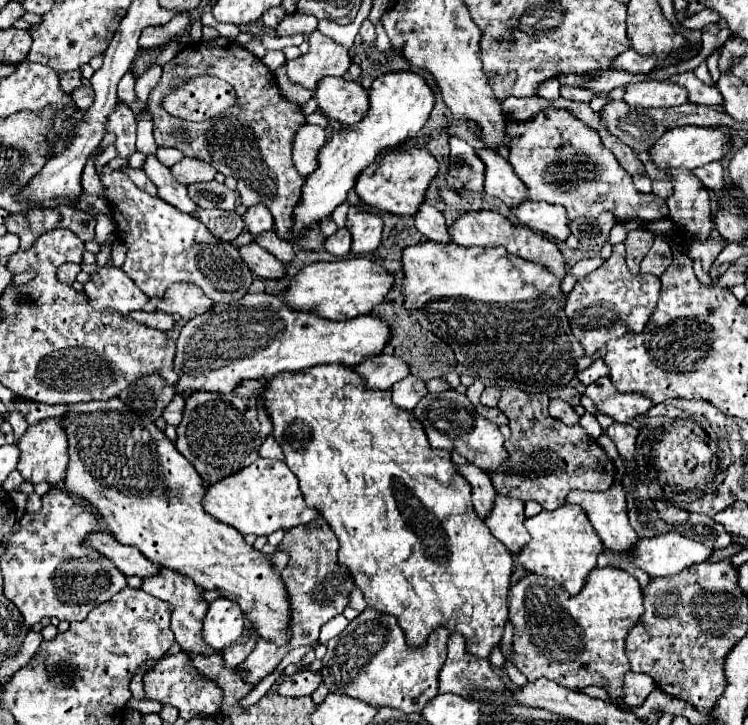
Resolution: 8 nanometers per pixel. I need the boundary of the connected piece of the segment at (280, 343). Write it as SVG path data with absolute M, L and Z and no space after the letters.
M260 293L244 295L234 303L214 303L210 311L190 319L176 341L176 389L186 397L194 391L230 393L248 379L272 379L282 371L302 371L322 363L358 365L378 355L390 329L382 319L360 315L350 321L316 319L314 313L290 311L282 297Z

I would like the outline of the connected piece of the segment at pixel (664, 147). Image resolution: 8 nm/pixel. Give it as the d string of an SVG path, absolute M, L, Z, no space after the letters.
M688 125L688 127L678 127L678 129L666 131L660 137L660 141L656 141L654 147L648 149L648 155L660 171L670 171L670 169L688 169L688 171L692 171L696 167L702 167L702 165L710 163L710 161L722 159L728 153L730 143L732 143L732 139L728 135L724 135L722 131L716 131L716 129L710 129L710 127Z

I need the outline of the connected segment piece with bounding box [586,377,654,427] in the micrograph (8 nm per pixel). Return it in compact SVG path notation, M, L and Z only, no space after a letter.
M600 377L598 381L586 387L586 395L594 401L598 413L612 417L618 423L626 423L638 427L634 417L646 413L654 403L640 393L620 393L610 383L608 377Z

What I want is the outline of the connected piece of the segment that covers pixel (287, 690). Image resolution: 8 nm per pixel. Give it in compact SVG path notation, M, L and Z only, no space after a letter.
M296 671L296 673L292 673L292 675L288 675L288 677L284 677L280 683L278 683L278 687L276 687L276 691L280 693L280 695L286 695L286 697L296 697L296 695L310 695L316 687L318 687L318 683L322 681L322 675L320 673L312 673L312 671Z

